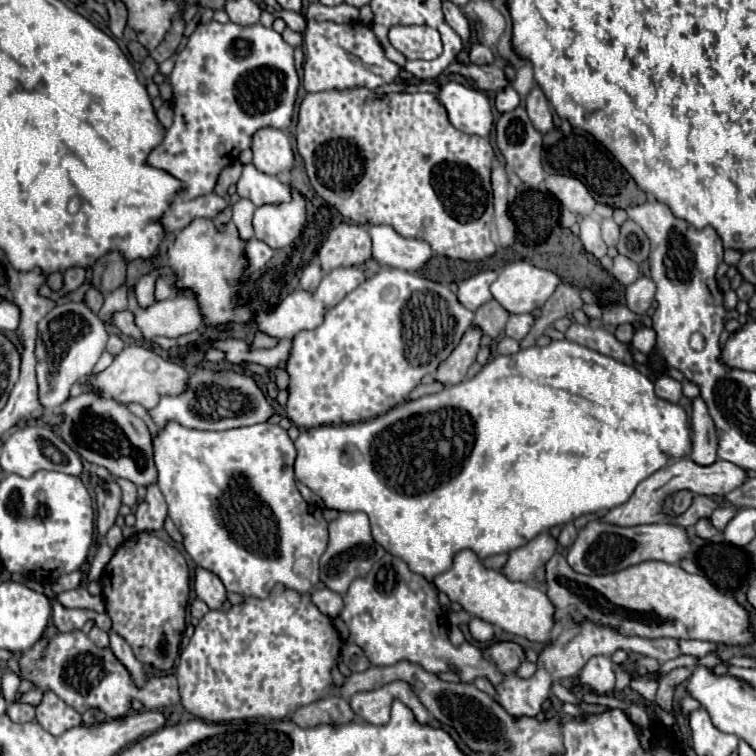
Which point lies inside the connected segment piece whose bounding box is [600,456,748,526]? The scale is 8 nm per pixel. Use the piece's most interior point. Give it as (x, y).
(645, 507)

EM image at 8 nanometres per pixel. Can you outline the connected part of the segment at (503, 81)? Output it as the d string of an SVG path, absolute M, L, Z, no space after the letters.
M452 62L448 66L448 72L458 72L466 78L472 78L480 90L488 90L488 92L502 92L504 88L510 86L510 80L506 78L504 70L494 66L494 64L488 64L488 66L476 66L476 64L462 66L458 62Z

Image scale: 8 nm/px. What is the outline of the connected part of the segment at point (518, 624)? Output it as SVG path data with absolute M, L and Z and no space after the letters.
M470 550L458 552L454 556L452 568L446 570L444 574L438 574L434 578L434 584L452 602L458 602L472 618L480 618L506 632L524 636L534 642L550 640L550 630L554 626L554 620L552 620L554 606L548 600L546 592L540 588L528 586L524 582L512 582L500 570L486 568L480 562L480 558Z

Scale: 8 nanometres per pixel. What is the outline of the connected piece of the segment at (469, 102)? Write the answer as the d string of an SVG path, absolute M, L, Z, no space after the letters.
M444 82L436 92L438 102L446 108L452 126L466 134L488 136L492 130L492 110L488 98L474 88L466 88L458 82Z

